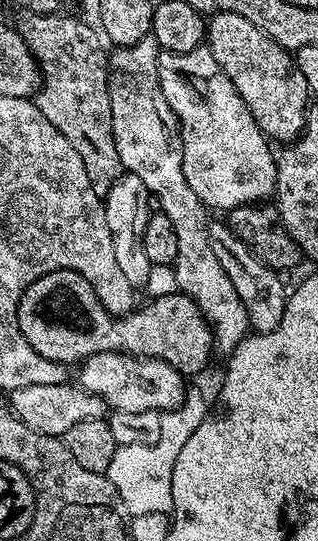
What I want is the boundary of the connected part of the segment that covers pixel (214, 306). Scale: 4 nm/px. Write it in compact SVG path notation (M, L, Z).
M151 36L138 40L138 44L111 51L108 91L114 144L118 148L121 167L127 173L138 176L138 180L146 184L149 195L157 194L162 203L160 213L170 216L170 224L174 224L174 233L178 235L175 289L198 304L212 330L215 349L227 356L243 338L248 337L248 317L242 300L238 300L238 292L234 292L234 284L230 284L230 276L226 276L222 264L218 264L218 256L214 256L208 235L209 207L194 196L194 188L190 188L186 184L186 176L182 176L180 127L176 113L160 91L158 56L161 52L156 39Z

